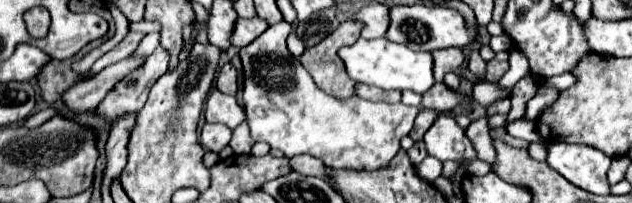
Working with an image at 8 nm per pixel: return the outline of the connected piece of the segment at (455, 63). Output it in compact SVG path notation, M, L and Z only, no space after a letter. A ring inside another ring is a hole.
M439 49L433 53L433 61L435 61L433 65L435 79L443 81L445 73L461 69L461 65L465 63L465 55L461 49Z

